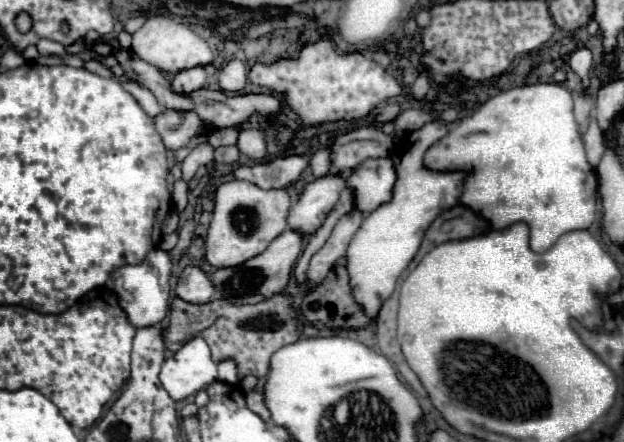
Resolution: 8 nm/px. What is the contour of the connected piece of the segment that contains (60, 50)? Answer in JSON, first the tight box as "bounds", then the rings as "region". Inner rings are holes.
{"bounds":[37,40,67,56],"region":[[[39,40],[37,42],[37,50],[41,56],[67,56],[67,48],[63,44],[51,42],[51,40]]]}

